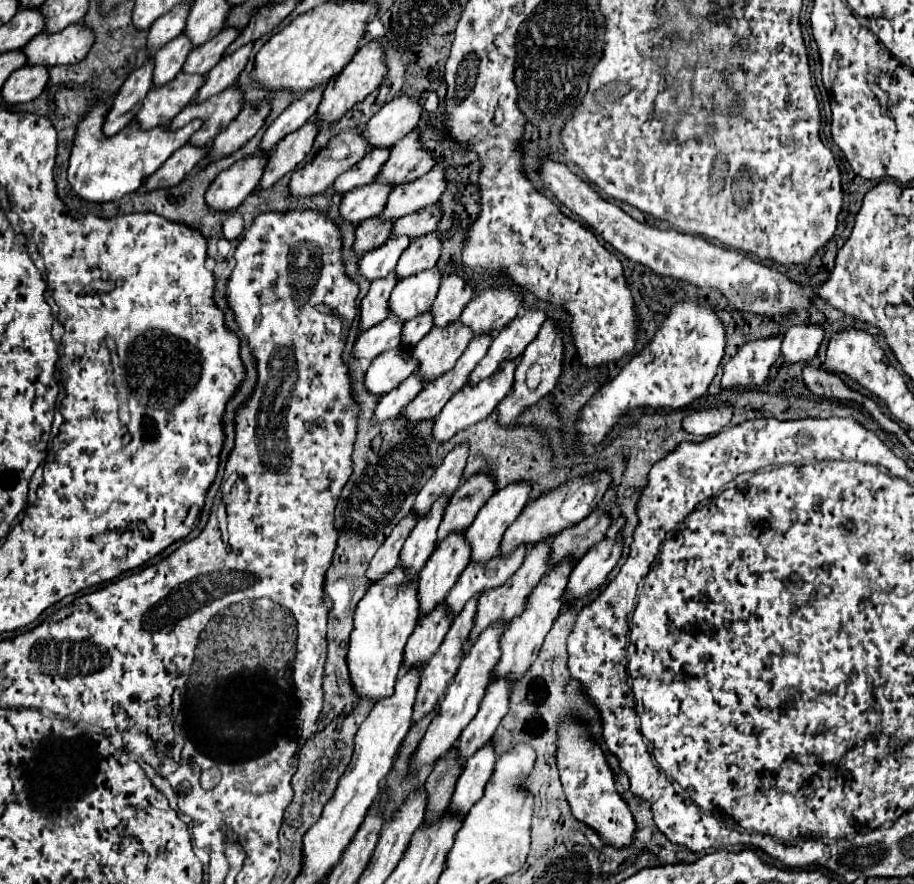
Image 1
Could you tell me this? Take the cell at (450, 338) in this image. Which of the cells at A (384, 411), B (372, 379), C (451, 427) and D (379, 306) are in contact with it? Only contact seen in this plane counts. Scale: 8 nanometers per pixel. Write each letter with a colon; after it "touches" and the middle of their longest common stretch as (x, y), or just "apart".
A: touches (419, 377)
B: touches (415, 360)
C: apart
D: apart

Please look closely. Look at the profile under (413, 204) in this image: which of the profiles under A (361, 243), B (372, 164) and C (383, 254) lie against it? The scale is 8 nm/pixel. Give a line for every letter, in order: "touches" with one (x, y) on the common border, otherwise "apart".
A: touches (386, 219)
B: apart
C: apart

